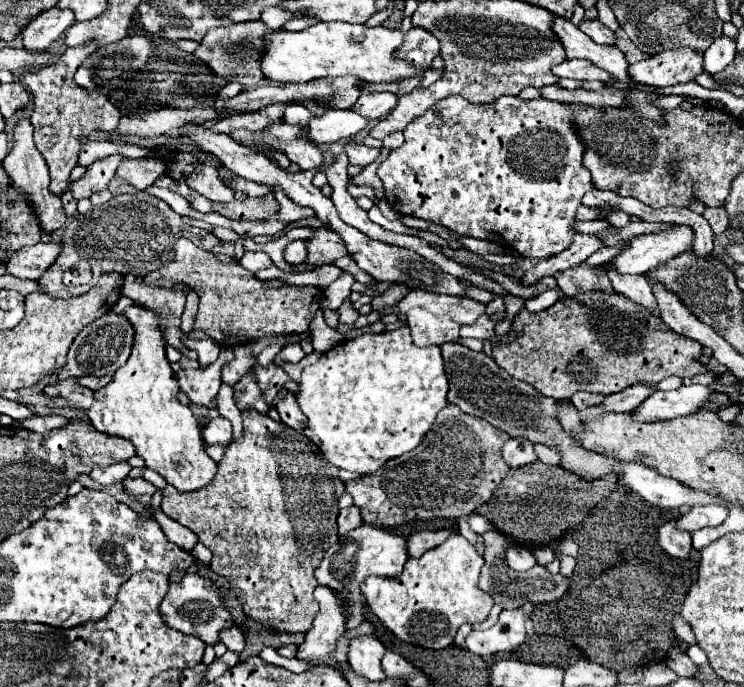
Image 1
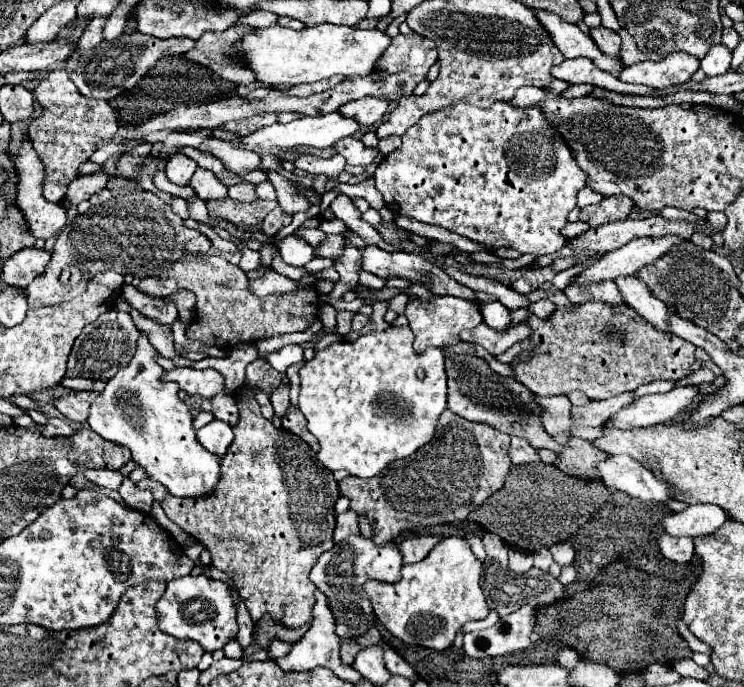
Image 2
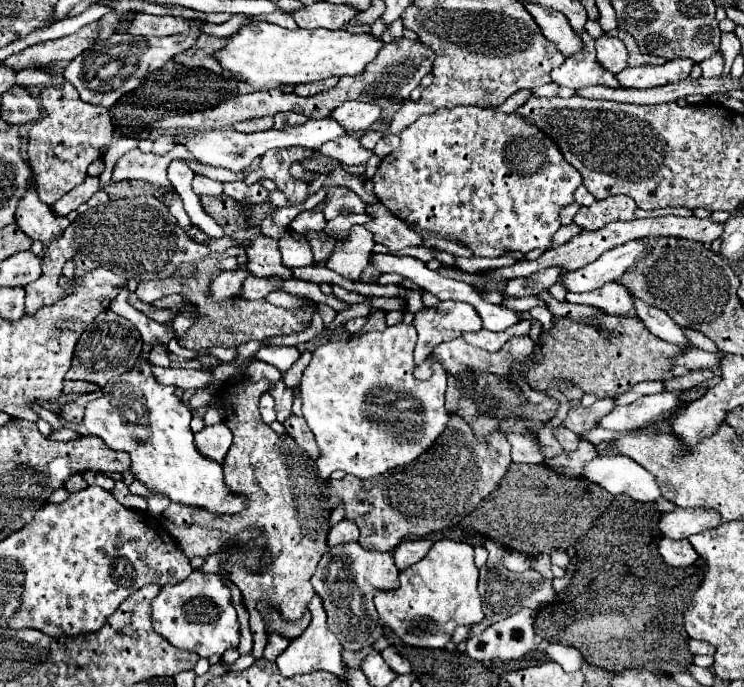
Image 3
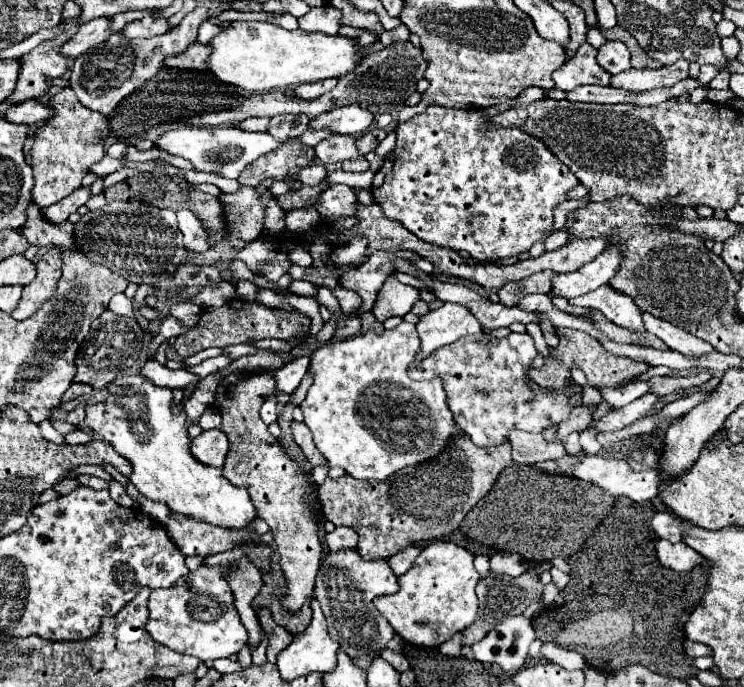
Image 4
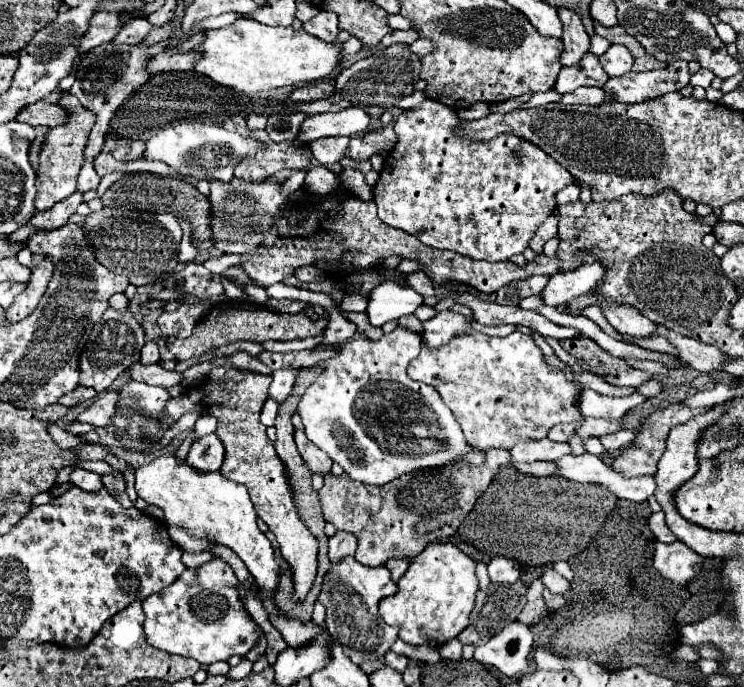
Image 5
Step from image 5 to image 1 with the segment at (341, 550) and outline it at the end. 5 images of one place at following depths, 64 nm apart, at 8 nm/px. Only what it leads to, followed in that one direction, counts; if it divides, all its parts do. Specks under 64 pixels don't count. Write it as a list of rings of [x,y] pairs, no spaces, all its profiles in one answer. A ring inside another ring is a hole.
[[[348,506],[348,508],[342,508],[340,510],[340,516],[338,516],[338,532],[344,536],[348,534],[352,528],[360,526],[362,524],[362,514],[356,506]]]

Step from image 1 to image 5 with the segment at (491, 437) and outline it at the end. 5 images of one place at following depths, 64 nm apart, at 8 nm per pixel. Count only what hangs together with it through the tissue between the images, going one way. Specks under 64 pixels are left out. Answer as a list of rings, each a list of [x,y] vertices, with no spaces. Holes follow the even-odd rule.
[[[492,448],[486,452],[486,460],[480,466],[408,472],[382,486],[360,484],[348,474],[328,474],[324,476],[324,486],[318,492],[324,520],[332,522],[338,530],[356,534],[356,560],[366,566],[380,566],[390,558],[414,558],[430,542],[448,538],[458,530],[460,522],[474,508],[482,492],[490,486],[492,476],[502,464],[508,462],[508,450]],[[422,520],[438,520],[440,528],[436,532],[420,534],[416,528]]]

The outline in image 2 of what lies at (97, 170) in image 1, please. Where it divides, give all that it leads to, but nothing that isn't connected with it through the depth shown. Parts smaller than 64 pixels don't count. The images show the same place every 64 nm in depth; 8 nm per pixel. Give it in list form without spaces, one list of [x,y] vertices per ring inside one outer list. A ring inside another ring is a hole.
[[[102,166],[100,172],[94,172],[94,174],[88,174],[88,176],[78,176],[76,180],[70,182],[62,204],[64,206],[80,204],[82,200],[88,200],[92,194],[100,192],[106,186],[106,182],[108,182],[108,174],[106,174],[104,166]]]

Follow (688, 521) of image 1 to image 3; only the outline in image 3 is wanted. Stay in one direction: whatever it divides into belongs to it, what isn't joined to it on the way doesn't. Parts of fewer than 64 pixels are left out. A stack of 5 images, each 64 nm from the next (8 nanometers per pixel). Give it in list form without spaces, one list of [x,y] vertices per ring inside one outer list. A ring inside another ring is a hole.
[[[676,508],[660,518],[660,532],[672,540],[682,540],[720,526],[720,512],[712,508]]]

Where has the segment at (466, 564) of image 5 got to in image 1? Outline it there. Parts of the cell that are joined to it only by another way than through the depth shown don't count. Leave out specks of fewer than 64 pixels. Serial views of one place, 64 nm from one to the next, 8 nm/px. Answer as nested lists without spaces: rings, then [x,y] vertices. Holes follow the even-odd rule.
[[[460,534],[450,536],[440,546],[426,550],[418,558],[408,558],[404,570],[396,578],[370,576],[360,584],[362,596],[380,622],[400,640],[422,648],[448,648],[462,624],[478,624],[486,620],[494,606],[492,596],[478,588],[478,576],[484,558]]]

